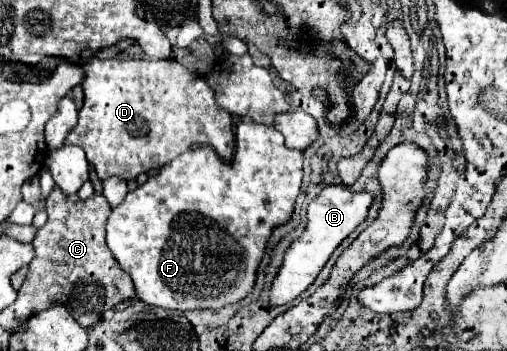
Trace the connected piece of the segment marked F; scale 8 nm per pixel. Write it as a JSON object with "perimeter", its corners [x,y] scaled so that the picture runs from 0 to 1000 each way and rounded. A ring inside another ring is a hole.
{"perimeter":[[[473,350],[469,356],[469,413],[465,413],[465,430],[462,430],[454,459],[442,459],[438,447],[430,447],[418,419],[379,419],[375,430],[347,447],[339,464],[323,470],[316,481],[316,493],[300,499],[284,527],[272,527],[264,544],[256,544],[249,556],[249,567],[229,595],[221,595],[221,613],[217,613],[213,641],[209,641],[209,658],[213,658],[209,664],[209,692],[213,692],[217,721],[233,744],[233,755],[264,801],[268,846],[276,858],[292,863],[292,869],[320,875],[320,880],[347,880],[347,886],[371,886],[371,880],[434,886],[438,875],[469,863],[481,846],[489,846],[501,823],[505,772],[509,772],[509,755],[521,732],[521,715],[525,715],[525,698],[529,698],[529,681],[533,681],[540,647],[560,641],[576,624],[580,578],[584,578],[584,561],[588,561],[592,527],[596,527],[596,453],[600,453],[596,430],[568,425],[560,413],[560,390],[540,362],[509,356],[509,350]]]}

